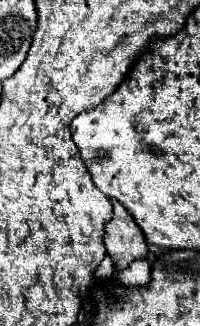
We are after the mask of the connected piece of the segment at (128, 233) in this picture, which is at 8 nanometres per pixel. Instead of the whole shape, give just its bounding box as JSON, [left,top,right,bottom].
[104,200,148,270]

